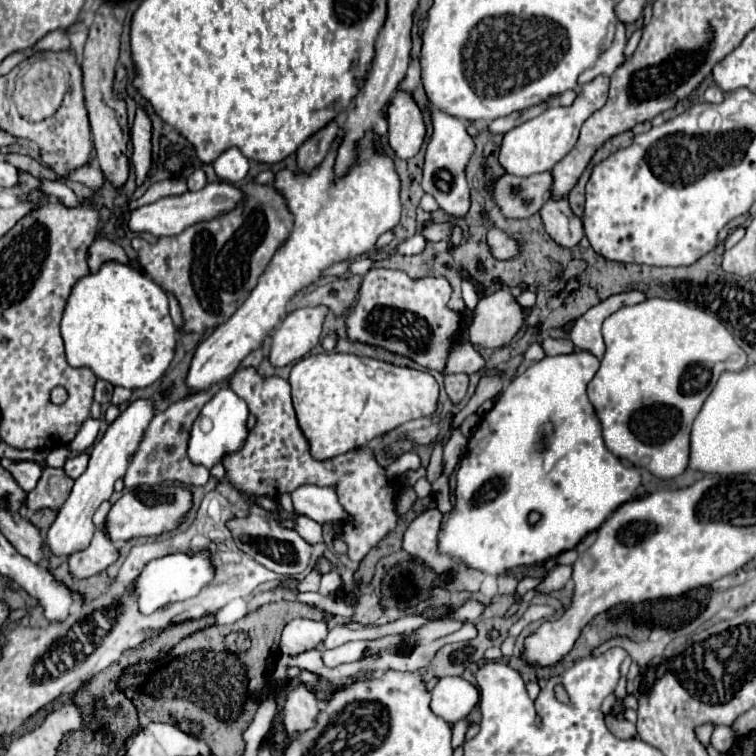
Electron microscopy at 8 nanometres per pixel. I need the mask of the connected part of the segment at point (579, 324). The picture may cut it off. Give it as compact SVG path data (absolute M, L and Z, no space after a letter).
M629 291L629 293L619 293L619 295L611 295L609 299L601 301L599 305L591 307L583 317L579 317L569 335L573 339L573 343L583 349L583 351L589 351L593 353L595 357L603 357L605 353L605 347L603 347L603 335L601 335L601 325L603 325L603 319L613 315L615 311L619 311L621 307L625 305L635 305L635 303L641 303L645 301L647 297L641 293L641 291Z

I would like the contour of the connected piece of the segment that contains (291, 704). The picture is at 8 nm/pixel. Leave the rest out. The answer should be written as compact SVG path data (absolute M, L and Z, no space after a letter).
M297 685L295 689L291 689L283 709L285 713L283 721L289 737L293 739L315 727L315 717L319 715L319 711L321 711L319 701L315 699L311 689L307 689L305 685Z

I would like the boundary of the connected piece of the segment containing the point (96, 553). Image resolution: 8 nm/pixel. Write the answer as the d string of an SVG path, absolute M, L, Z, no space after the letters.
M105 525L101 529L95 531L89 547L85 547L83 551L77 551L69 557L69 569L73 573L73 577L85 579L91 575L101 573L103 569L107 569L111 563L115 563L119 557L119 549L113 545L113 541L107 535Z

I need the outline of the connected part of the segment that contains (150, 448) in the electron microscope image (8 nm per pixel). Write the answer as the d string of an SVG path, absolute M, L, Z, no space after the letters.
M219 385L211 387L207 393L195 393L191 397L185 397L173 405L169 405L165 411L159 411L145 435L143 435L143 441L139 443L139 453L135 453L125 477L123 477L123 483L127 489L133 489L133 487L139 487L139 485L157 485L157 483L163 483L163 481L181 481L183 485L205 485L207 479L209 479L209 471L205 467L199 467L199 465L193 465L187 457L187 439L189 439L189 431L191 431L191 425L195 421L195 417L199 415L201 407L217 393Z

